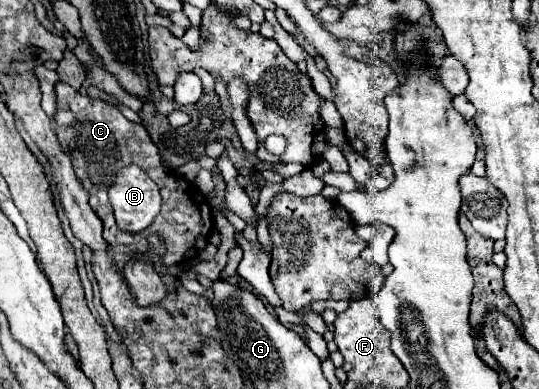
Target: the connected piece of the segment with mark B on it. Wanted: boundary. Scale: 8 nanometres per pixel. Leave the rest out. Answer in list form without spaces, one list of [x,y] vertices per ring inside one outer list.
[[[135,163],[117,173],[109,189],[109,201],[121,231],[139,233],[147,229],[161,211],[161,195],[149,175]]]

